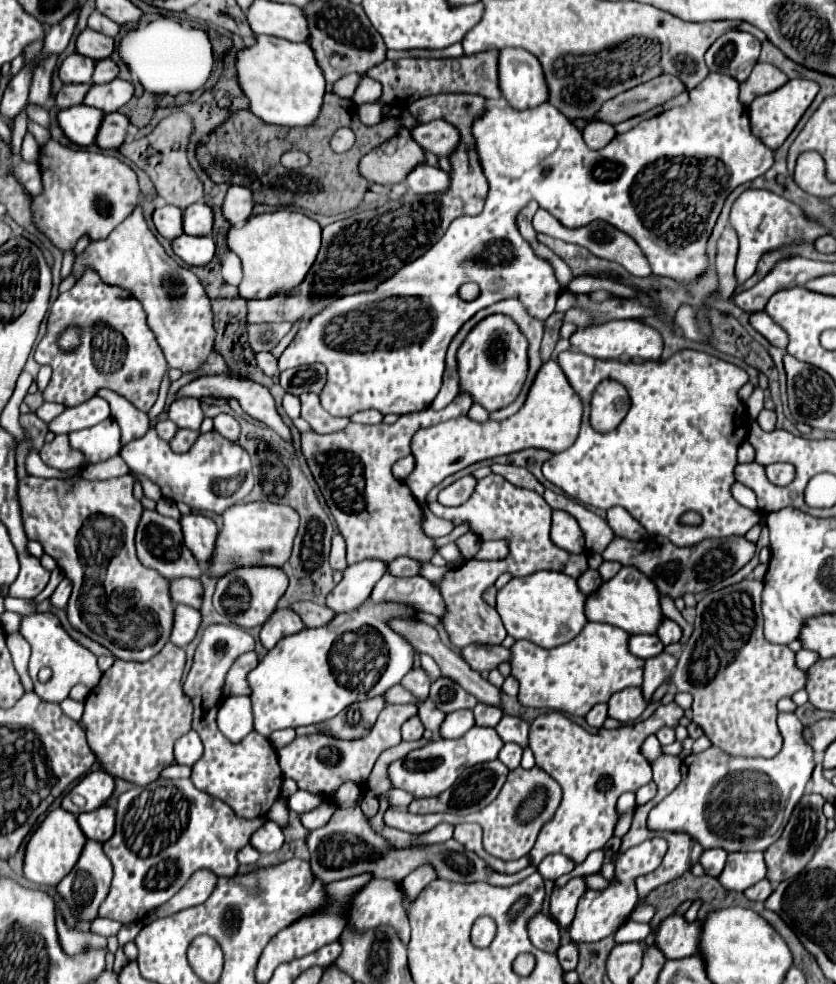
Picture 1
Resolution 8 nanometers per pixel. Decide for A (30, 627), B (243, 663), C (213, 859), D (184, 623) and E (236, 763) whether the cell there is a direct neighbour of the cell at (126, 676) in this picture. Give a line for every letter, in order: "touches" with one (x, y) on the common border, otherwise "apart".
A: touches (99, 680)
B: apart
C: touches (147, 784)
D: touches (176, 644)
E: touches (190, 703)

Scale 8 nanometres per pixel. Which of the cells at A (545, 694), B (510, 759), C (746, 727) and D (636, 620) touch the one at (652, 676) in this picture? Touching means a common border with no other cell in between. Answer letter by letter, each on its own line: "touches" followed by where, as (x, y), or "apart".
A: touches (642, 673)
B: apart
C: touches (674, 666)
D: apart

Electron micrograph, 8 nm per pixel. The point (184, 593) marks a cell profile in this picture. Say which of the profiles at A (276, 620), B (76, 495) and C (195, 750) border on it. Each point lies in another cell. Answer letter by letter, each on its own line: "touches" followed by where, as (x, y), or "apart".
A: apart
B: touches (169, 593)
C: apart

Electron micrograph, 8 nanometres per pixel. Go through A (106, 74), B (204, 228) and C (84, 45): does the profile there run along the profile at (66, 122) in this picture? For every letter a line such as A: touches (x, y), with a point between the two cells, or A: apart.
A: apart
B: apart
C: apart

